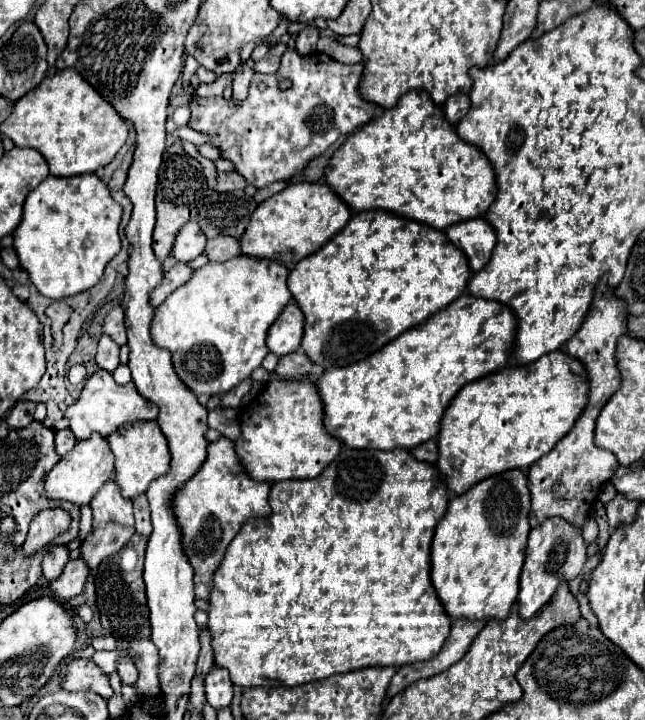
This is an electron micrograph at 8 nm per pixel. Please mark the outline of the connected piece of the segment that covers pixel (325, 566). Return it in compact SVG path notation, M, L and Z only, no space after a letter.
M344 447L338 459L334 459L318 477L314 479L294 479L278 481L270 489L270 519L252 518L243 526L242 531L234 537L226 551L226 559L214 573L214 591L210 595L208 611L208 629L214 637L214 663L230 671L232 683L242 687L276 687L276 685L304 685L318 681L330 675L348 673L364 667L402 667L416 661L432 659L450 635L452 619L446 613L442 601L436 595L436 589L430 581L430 545L436 523L448 509L448 491L444 487L442 475L430 463L418 463L412 459L408 449L350 449Z

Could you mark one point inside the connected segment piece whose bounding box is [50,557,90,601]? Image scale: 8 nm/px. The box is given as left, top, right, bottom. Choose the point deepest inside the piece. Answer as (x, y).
(71, 583)

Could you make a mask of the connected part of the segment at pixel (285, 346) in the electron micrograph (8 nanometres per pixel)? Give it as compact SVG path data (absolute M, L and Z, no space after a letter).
M290 301L286 309L280 313L280 317L274 321L274 325L270 327L266 345L274 355L282 357L294 353L300 347L302 335L304 335L302 311L294 301Z

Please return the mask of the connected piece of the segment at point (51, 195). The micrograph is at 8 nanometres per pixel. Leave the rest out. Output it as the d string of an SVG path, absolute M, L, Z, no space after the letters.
M94 173L76 177L50 175L26 197L24 219L20 227L14 231L14 247L20 265L30 273L30 281L44 297L64 299L78 295L100 281L108 261L122 249L122 241L118 235L120 221L122 221L122 207L112 199L106 183L102 183L102 179L98 179Z

